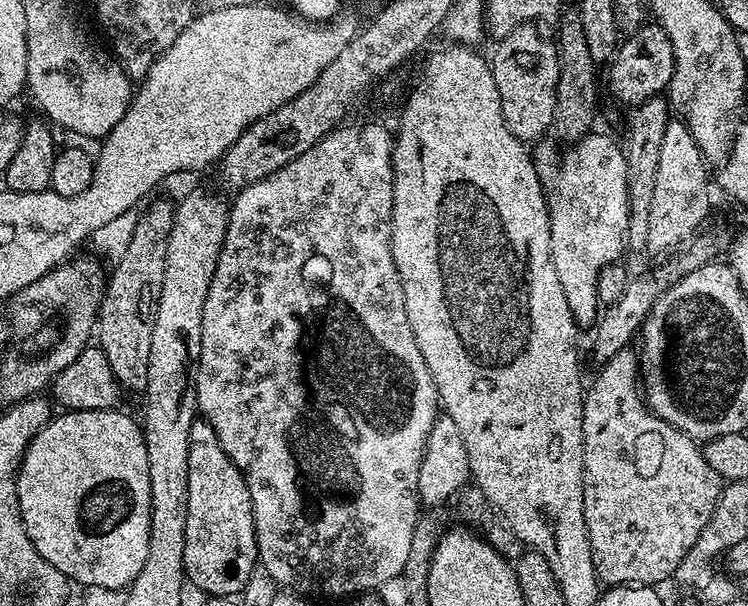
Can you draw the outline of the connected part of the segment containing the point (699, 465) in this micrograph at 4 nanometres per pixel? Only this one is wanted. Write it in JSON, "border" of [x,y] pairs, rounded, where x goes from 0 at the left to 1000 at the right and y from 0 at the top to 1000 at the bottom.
{"border":[[[836,578],[821,584],[802,609],[797,620],[797,629],[791,635],[785,635],[781,647],[781,847],[789,853],[789,883],[794,893],[794,922],[797,926],[797,947],[803,959],[813,967],[882,967],[888,955],[902,946],[904,937],[920,924],[920,909],[937,896],[943,883],[943,871],[949,861],[951,850],[961,828],[965,810],[965,789],[944,762],[941,741],[925,721],[918,719],[910,706],[904,705],[897,691],[886,693],[882,686],[876,686],[869,675],[861,668],[861,660],[856,655],[858,634],[850,625],[857,625],[858,614],[853,606],[853,587],[845,578]]]}

